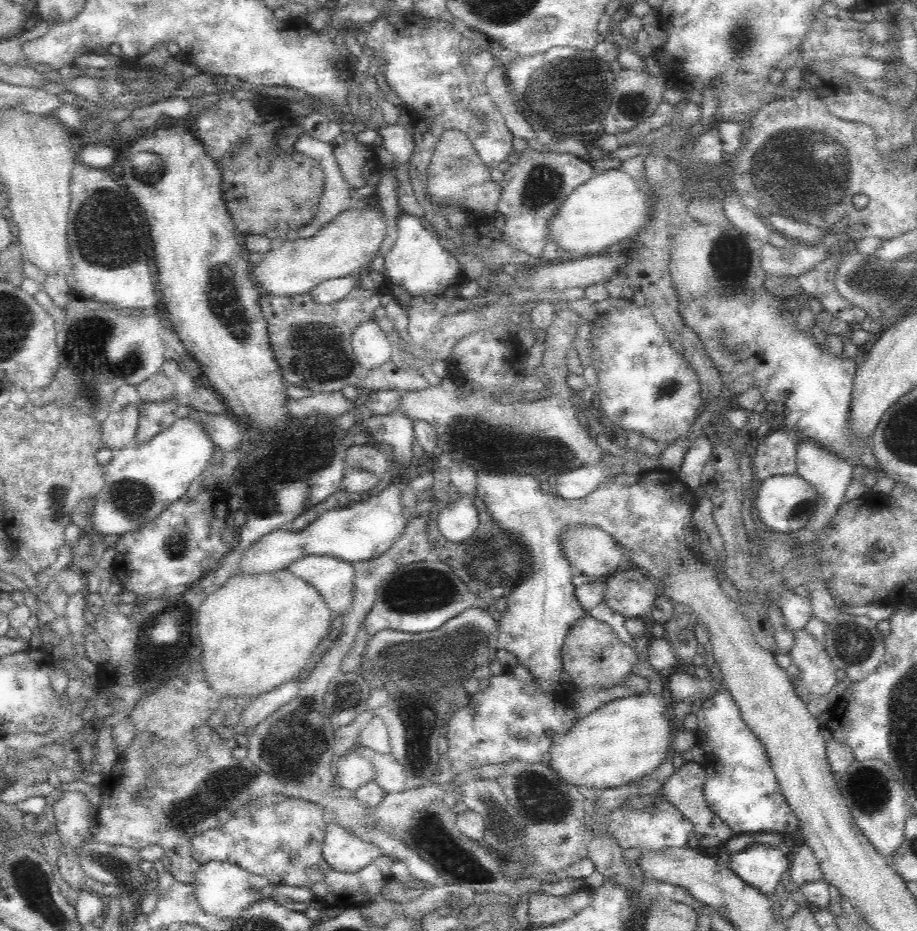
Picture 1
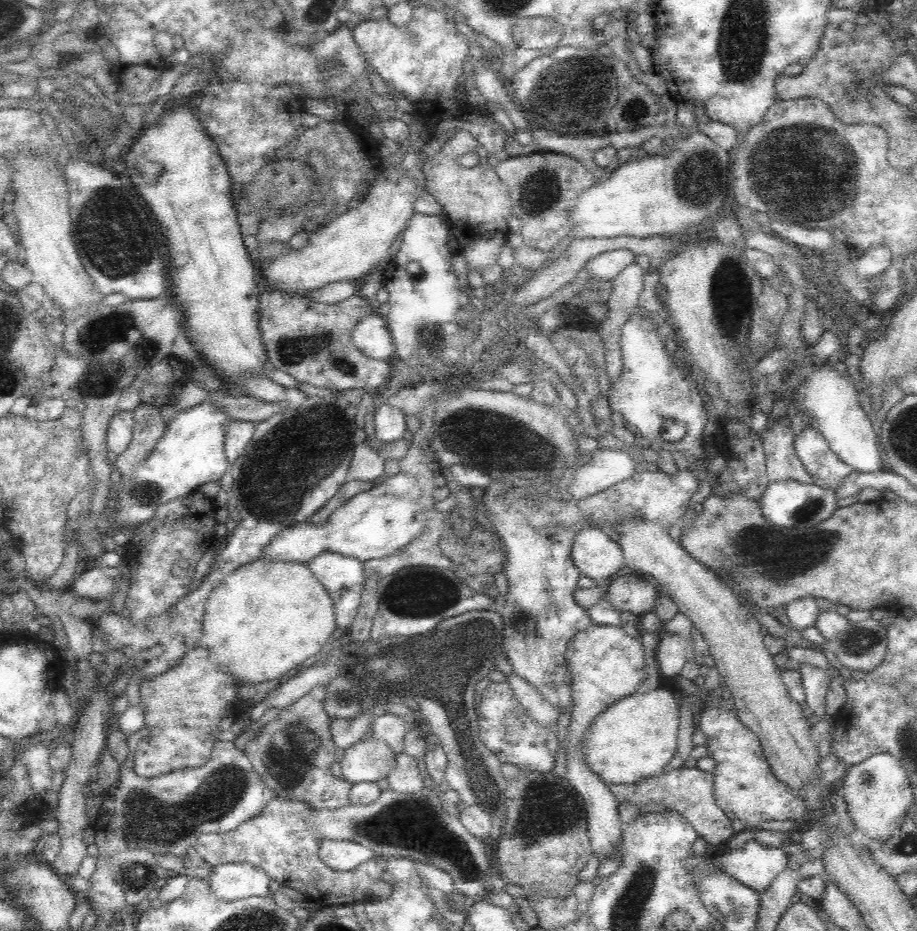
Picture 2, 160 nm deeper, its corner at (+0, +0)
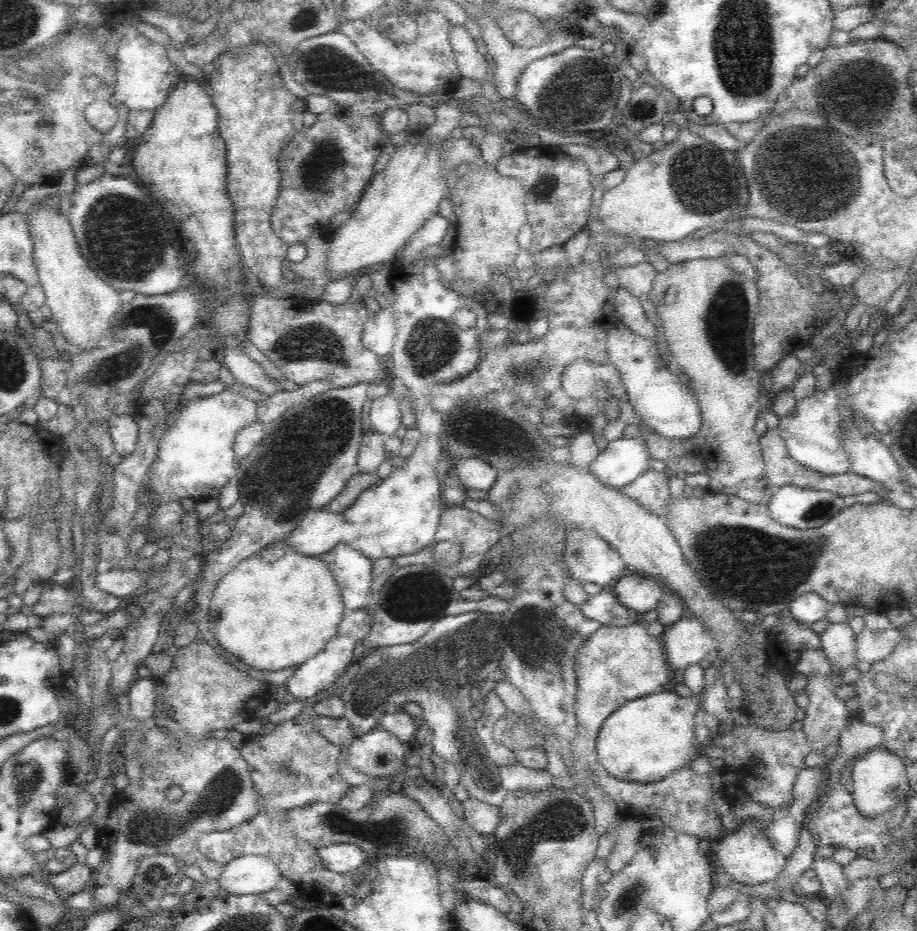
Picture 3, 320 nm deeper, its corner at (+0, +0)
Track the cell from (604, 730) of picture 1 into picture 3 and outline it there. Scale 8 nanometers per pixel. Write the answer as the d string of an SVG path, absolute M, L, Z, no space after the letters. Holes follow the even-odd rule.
M654 692L619 706L599 728L596 752L603 770L619 780L649 784L689 764L695 755L694 718L702 695L682 697L674 692Z

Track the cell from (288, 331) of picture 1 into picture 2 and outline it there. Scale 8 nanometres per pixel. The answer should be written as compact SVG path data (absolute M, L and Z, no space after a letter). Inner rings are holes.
M284 290L260 293L258 312L268 356L267 367L283 370L300 383L331 389L334 393L350 389L372 391L380 384L392 384L392 368L387 362L366 357L352 343L352 332L358 322L373 313L373 301L370 304L366 298L355 295L338 304L325 304L310 296L289 294Z

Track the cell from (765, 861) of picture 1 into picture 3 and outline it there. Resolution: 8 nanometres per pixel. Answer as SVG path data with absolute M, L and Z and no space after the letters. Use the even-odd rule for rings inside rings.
M753 820L739 826L726 838L722 838L714 852L716 852L717 862L724 868L728 880L750 885L776 880L787 862L787 858L783 854L774 850L766 834L760 826L756 826L756 822Z

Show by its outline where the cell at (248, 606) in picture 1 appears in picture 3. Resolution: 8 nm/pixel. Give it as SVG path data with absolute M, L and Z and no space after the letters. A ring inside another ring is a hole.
M278 541L239 563L219 580L209 604L210 629L218 644L244 664L268 672L300 666L318 654L336 634L344 613L340 589L325 562L297 553L286 541Z

